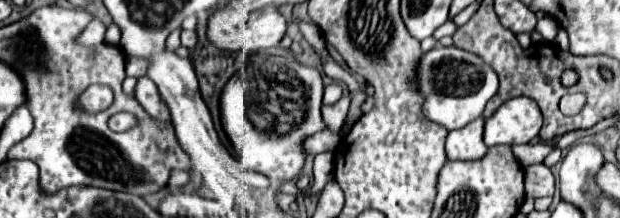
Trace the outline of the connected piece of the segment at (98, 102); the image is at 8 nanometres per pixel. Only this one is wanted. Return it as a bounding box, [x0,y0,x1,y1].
[77,84,113,112]

